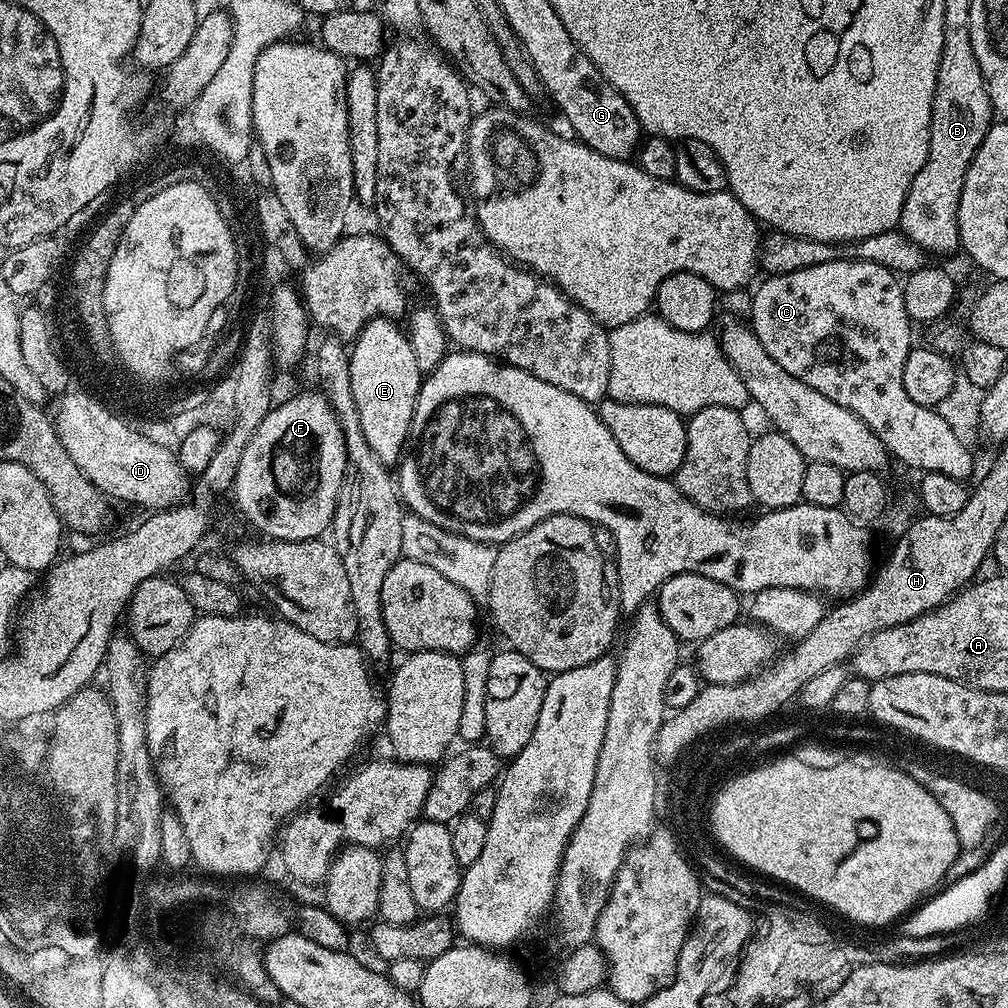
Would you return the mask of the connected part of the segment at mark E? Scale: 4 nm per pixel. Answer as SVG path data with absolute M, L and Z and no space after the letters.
M377 318L364 325L350 348L350 387L354 389L354 406L358 406L358 422L370 450L383 464L396 466L404 455L408 431L418 402L422 375L414 358L405 329L395 319Z

